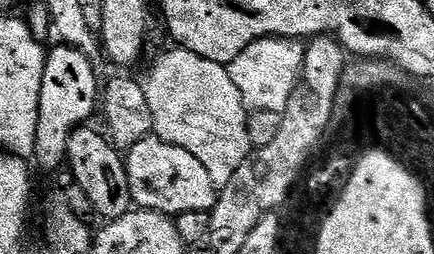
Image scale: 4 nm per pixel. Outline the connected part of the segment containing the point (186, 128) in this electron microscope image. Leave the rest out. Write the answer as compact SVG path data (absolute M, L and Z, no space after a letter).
M170 47L155 63L154 70L144 77L144 84L148 95L148 108L152 110L153 136L176 147L184 147L184 151L196 155L196 159L204 163L218 190L228 187L228 183L232 183L232 175L240 171L240 163L244 163L244 159L252 152L246 126L248 110L242 102L240 91L236 91L236 83L232 83L229 68L220 63L212 63L212 59L200 59L200 55L187 49Z

